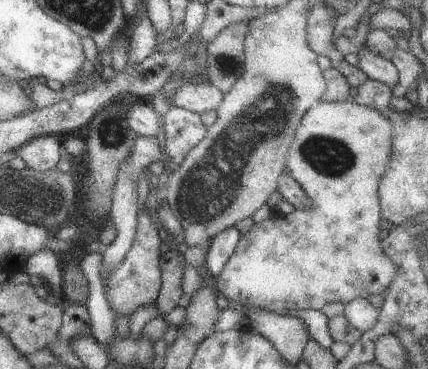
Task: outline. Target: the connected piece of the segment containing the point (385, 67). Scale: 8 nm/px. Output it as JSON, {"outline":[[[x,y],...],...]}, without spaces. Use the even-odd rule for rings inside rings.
{"outline":[[[358,48],[358,68],[363,70],[368,78],[379,80],[384,84],[388,84],[393,89],[398,84],[398,70],[391,60],[382,58],[380,54],[372,52],[370,48]]]}

